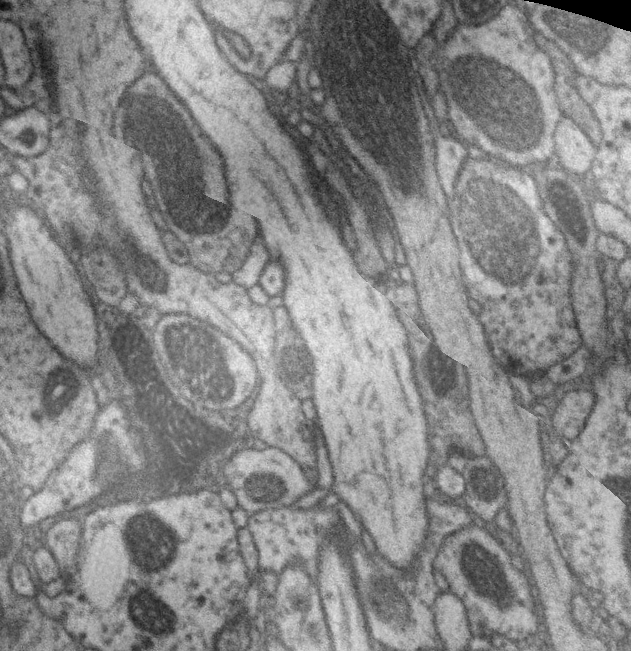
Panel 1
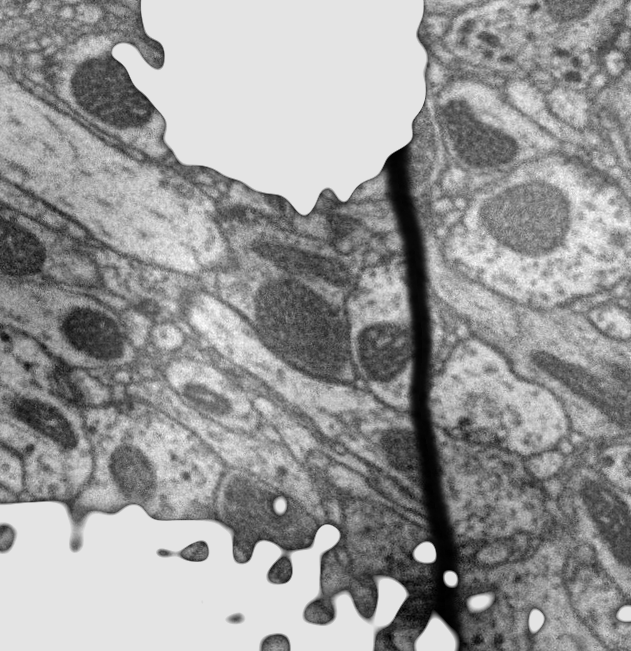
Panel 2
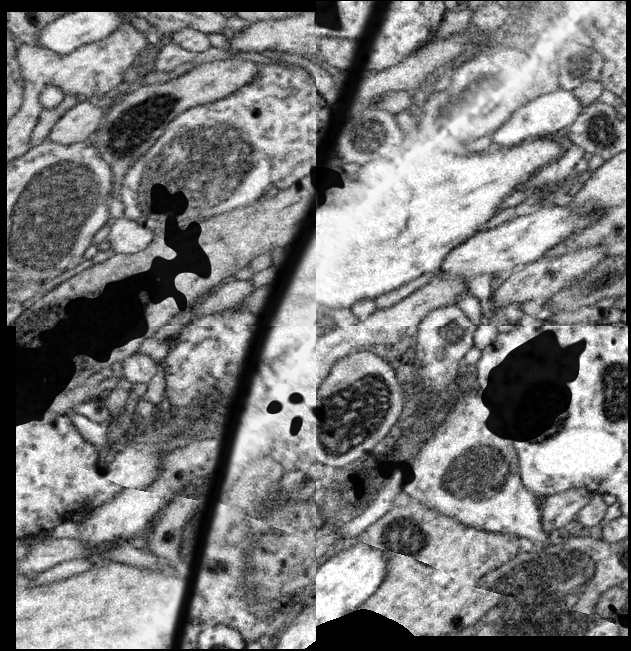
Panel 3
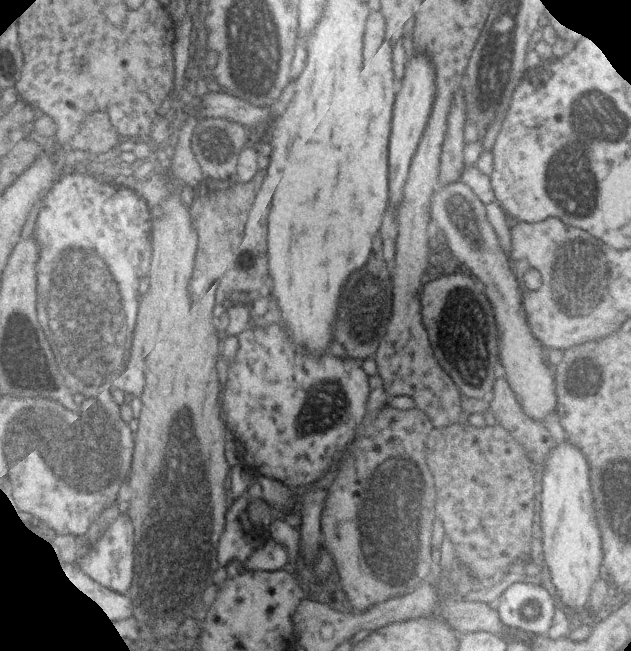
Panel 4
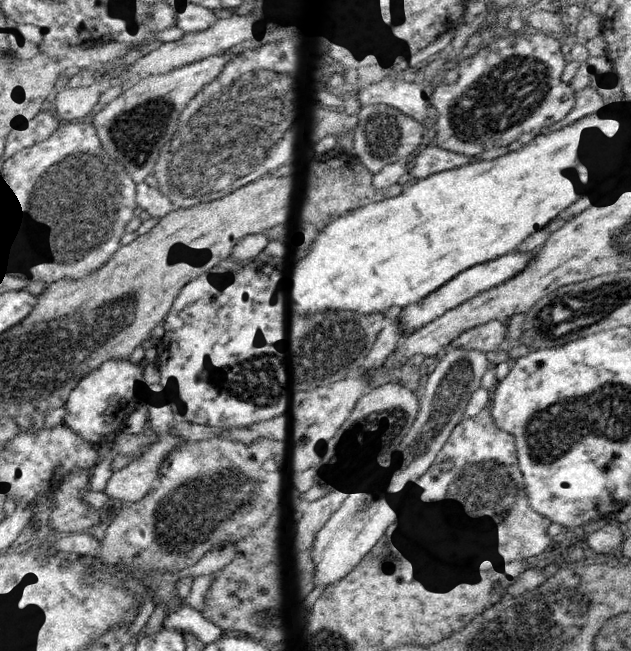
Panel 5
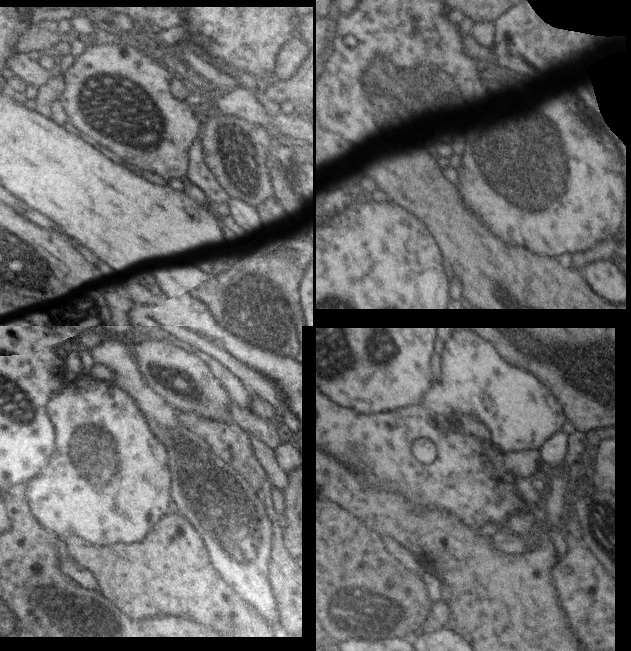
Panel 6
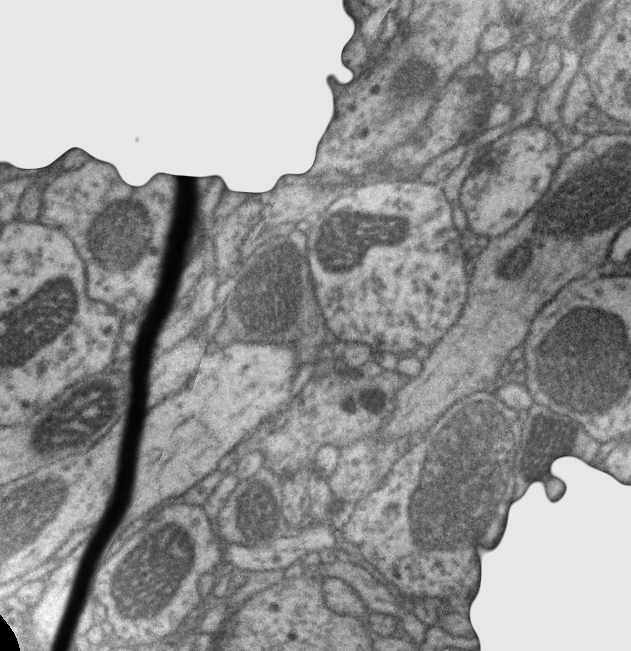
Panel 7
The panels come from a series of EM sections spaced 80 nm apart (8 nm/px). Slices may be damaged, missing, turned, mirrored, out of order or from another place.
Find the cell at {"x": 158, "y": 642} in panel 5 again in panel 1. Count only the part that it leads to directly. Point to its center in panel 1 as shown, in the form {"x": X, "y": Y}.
{"x": 16, "y": 61}

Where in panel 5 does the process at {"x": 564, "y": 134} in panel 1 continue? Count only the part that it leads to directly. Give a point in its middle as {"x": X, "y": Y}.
{"x": 73, "y": 104}

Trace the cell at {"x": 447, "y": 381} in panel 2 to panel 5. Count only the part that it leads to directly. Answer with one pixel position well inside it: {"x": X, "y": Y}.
{"x": 101, "y": 407}

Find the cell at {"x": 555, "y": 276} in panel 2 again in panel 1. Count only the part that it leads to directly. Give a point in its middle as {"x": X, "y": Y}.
{"x": 499, "y": 90}

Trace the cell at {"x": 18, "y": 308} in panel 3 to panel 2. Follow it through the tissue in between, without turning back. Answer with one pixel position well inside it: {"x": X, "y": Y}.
{"x": 613, "y": 319}

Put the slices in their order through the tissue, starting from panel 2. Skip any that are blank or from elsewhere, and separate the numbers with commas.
2, 6, 7, 5, 4, 3, 1

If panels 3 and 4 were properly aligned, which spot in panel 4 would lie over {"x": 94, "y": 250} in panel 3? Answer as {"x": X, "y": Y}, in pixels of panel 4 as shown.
{"x": 124, "y": 421}

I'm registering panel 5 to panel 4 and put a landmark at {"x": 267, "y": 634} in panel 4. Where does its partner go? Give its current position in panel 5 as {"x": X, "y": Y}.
{"x": 37, "y": 477}

